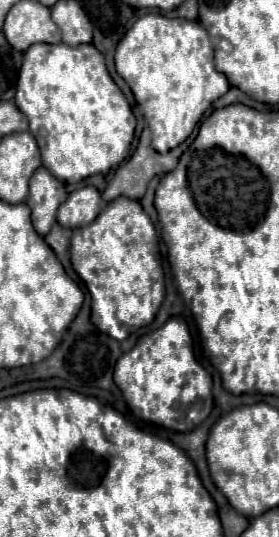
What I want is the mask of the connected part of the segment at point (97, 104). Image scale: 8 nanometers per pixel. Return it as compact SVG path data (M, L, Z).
M34 44L24 52L24 64L18 78L16 106L30 122L30 132L34 134L42 164L50 174L54 174L62 182L80 182L92 174L106 174L110 168L118 166L130 150L136 118L126 102L122 90L112 80L104 56L92 46L82 44L78 48L70 48L66 44Z

